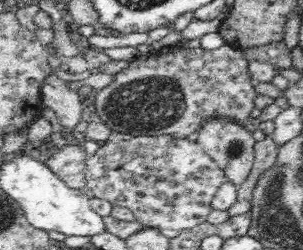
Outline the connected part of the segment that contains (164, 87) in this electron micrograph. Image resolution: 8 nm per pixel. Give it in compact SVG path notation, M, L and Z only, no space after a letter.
M228 45L215 50L171 46L133 61L128 68L114 75L113 82L92 98L92 110L113 133L123 132L126 137L168 134L176 139L188 139L206 122L216 118L246 123L255 108L254 98L257 96L249 66L242 50Z

